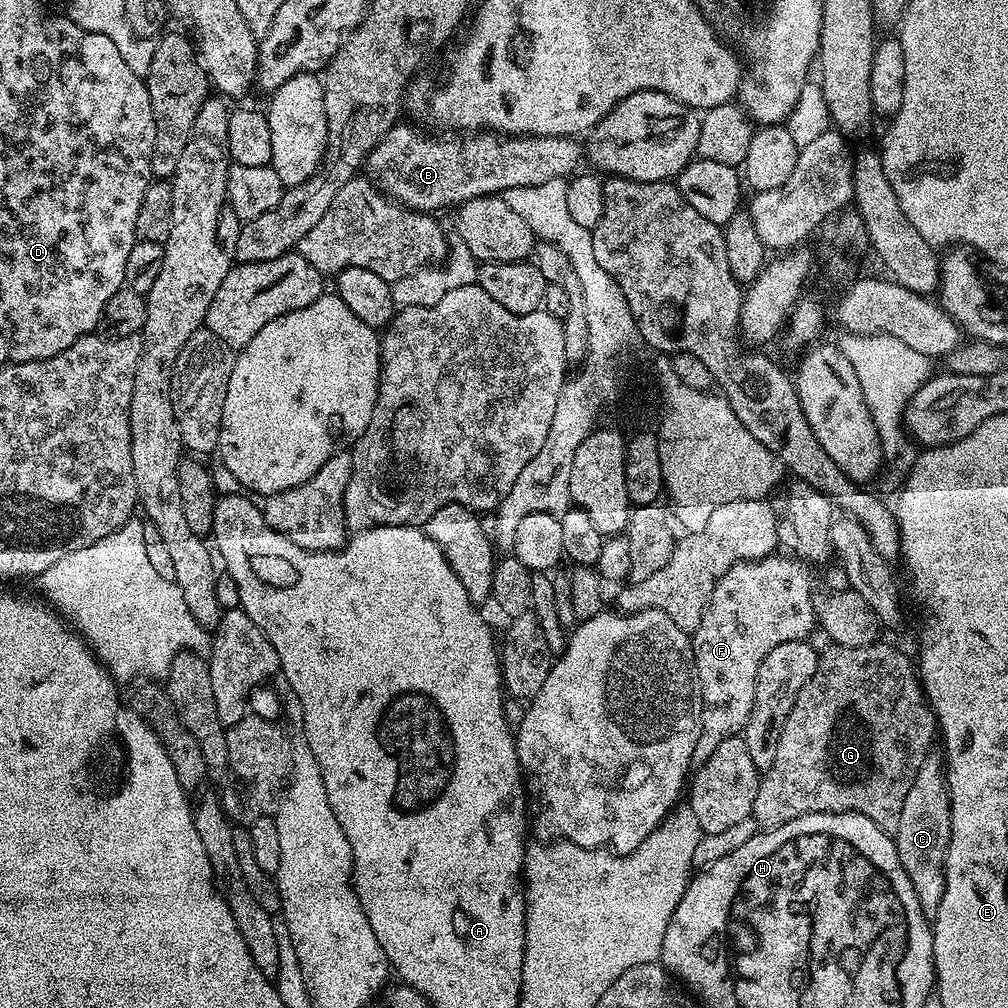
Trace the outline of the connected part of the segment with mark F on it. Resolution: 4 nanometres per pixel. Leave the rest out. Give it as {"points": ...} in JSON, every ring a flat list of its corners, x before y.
{"points":[[773,554,761,560,744,560,726,570,726,574,722,574,714,586,714,594,702,614,702,622,691,633,704,703,700,737,692,755,693,765,704,764,706,758,714,754,714,746,726,742,726,738,743,733,754,706,754,686,758,682,758,666,762,666,762,658,766,658,774,646,782,646,782,642,808,640,812,627,817,627,817,601,812,600,812,572,808,569,811,567,803,559,780,555]]}

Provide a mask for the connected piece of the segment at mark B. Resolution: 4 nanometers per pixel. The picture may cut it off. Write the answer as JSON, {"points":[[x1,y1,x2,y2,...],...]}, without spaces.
{"points":[[397,122,370,150,362,172,385,196,415,212,436,214,439,208,452,210,468,200,502,194,514,186,562,180,580,168,580,160,582,164,581,141,571,136,506,136,481,130,424,137,419,127,404,123]]}

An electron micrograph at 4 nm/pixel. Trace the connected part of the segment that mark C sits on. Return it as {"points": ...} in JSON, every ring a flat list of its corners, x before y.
{"points":[[930,754,922,762,918,778,914,778,914,786,910,786,906,802,902,802,900,824,895,830,894,839,902,870,906,870,906,878,910,878,914,894,918,894,924,915,934,918,938,914,938,906,942,906,942,894,946,890,944,859,950,842,948,777,939,755]]}

